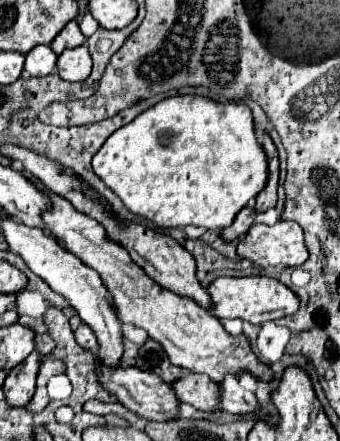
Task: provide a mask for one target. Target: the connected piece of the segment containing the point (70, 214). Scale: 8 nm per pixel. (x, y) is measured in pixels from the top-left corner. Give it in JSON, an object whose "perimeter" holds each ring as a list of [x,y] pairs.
{"perimeter":[[[24,170],[22,174],[50,198],[50,210],[42,212],[42,222],[46,224],[46,230],[50,230],[50,234],[54,234],[66,250],[76,254],[86,266],[94,268],[100,274],[104,286],[112,294],[114,310],[120,322],[144,328],[152,340],[162,344],[172,364],[190,372],[204,372],[214,382],[220,382],[224,374],[236,374],[238,370],[254,372],[262,380],[272,378],[270,368],[256,358],[244,334],[236,338],[230,336],[220,324],[220,320],[212,316],[206,308],[200,308],[194,300],[164,290],[148,274],[144,274],[138,264],[132,262],[132,258],[126,254],[126,248],[114,242],[96,218],[78,212],[64,196],[46,190],[40,180],[30,176],[30,172]]]}

